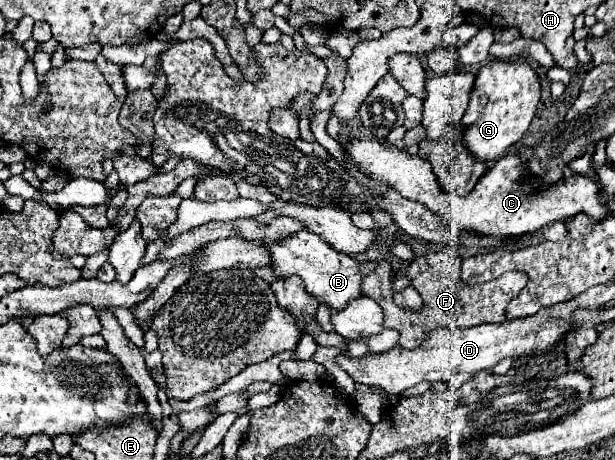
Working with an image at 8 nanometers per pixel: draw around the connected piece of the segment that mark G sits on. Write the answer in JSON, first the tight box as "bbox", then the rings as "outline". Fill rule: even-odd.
{"bbox":[462,57,540,163],"outline":[[[524,57],[514,61],[488,61],[476,75],[472,101],[462,125],[466,127],[464,143],[474,157],[490,163],[502,157],[530,127],[540,101],[540,79]]]}

